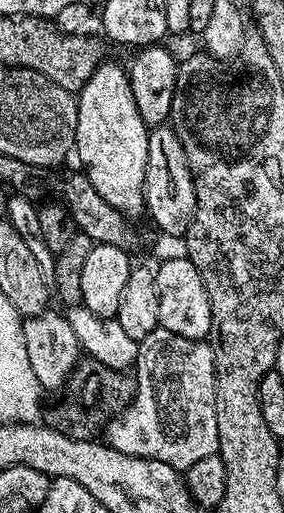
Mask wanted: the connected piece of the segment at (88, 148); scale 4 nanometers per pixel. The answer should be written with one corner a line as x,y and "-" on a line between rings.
103,61
84,83
78,100
78,123
76,124
76,158
82,161
81,169
86,178
127,219
143,217
146,209
144,176
148,164
148,140
150,130
140,120
136,109
136,96
132,96
130,75
125,65
117,66

